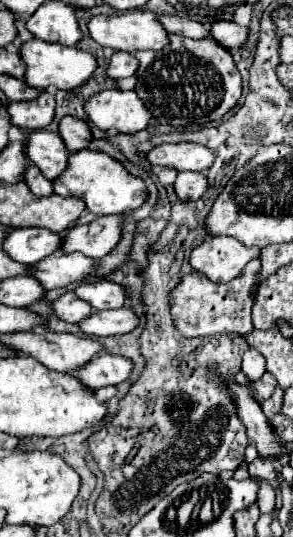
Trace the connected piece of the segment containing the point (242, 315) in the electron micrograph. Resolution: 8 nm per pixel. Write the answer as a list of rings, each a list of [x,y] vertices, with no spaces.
[[[260,260],[246,266],[246,272],[228,284],[214,284],[202,272],[190,272],[182,278],[178,288],[170,294],[172,320],[182,336],[214,336],[214,334],[238,334],[246,336],[254,330],[252,306],[256,300],[256,284],[260,274]]]

